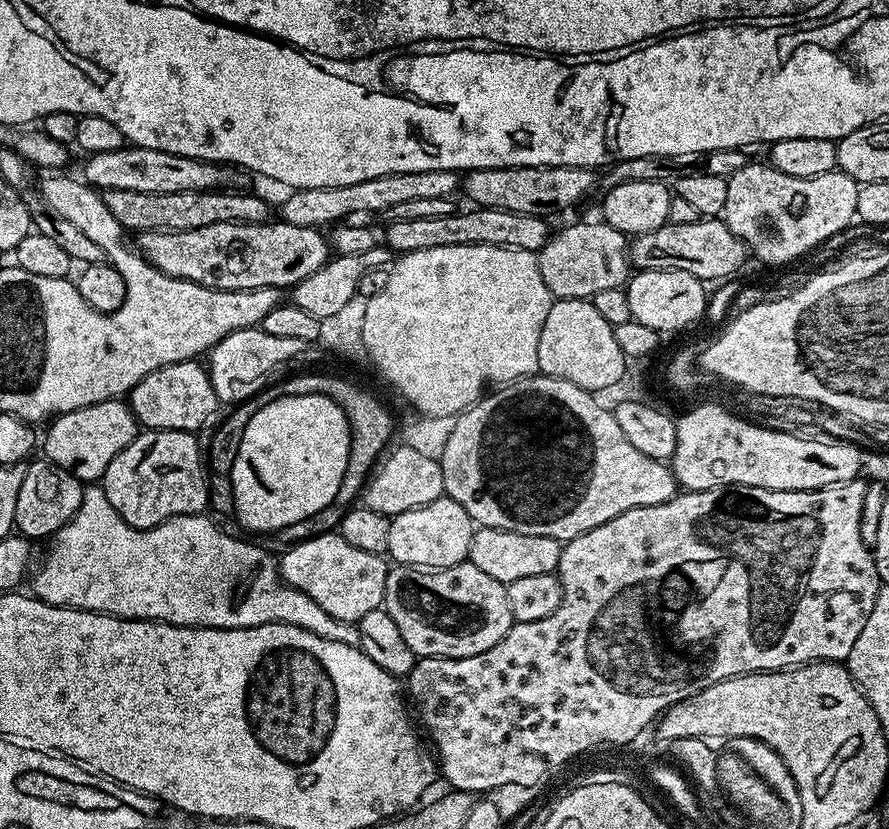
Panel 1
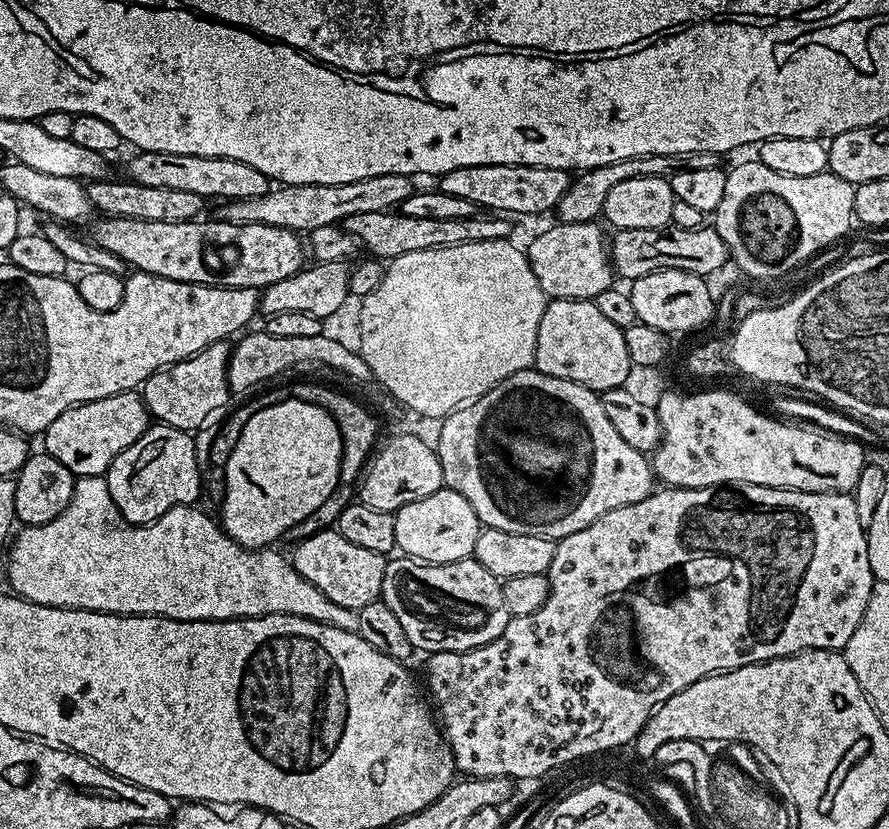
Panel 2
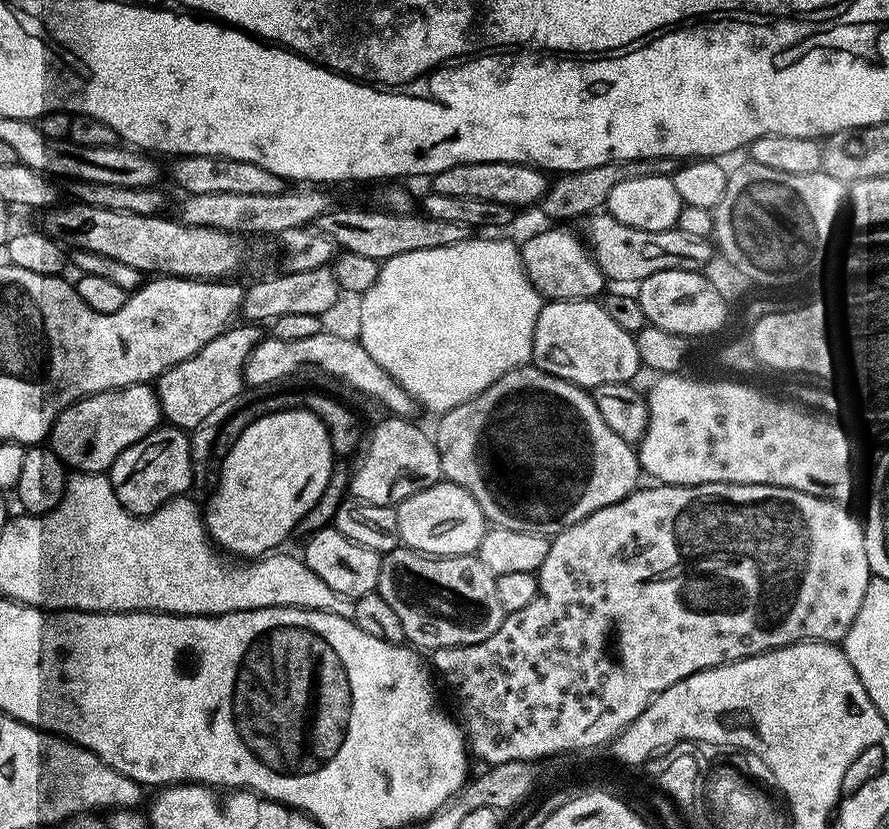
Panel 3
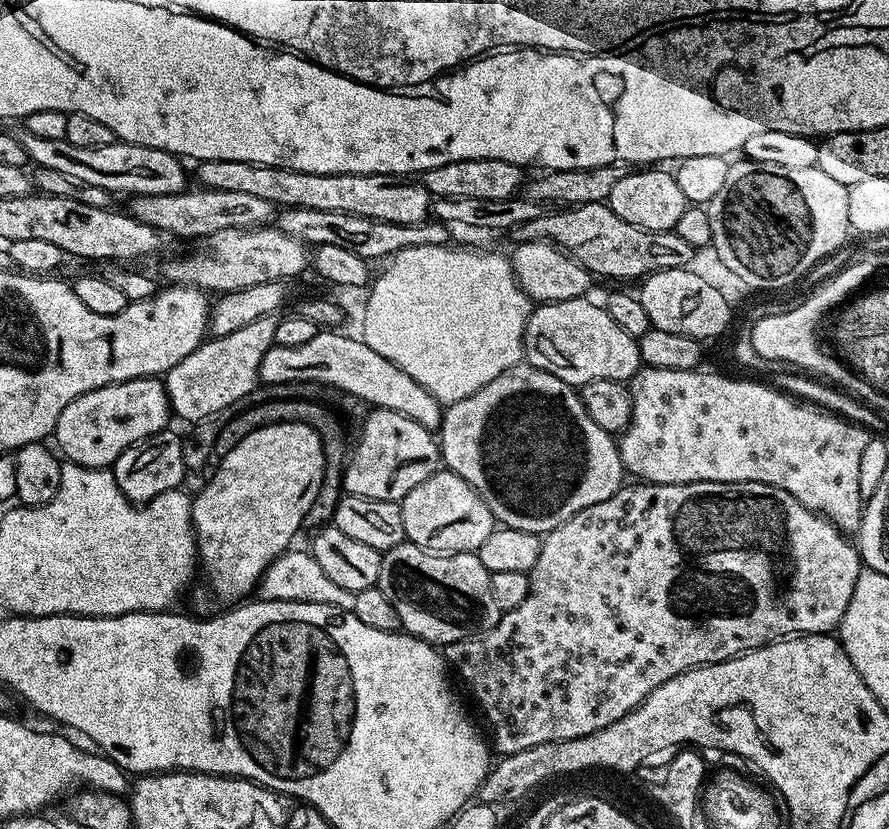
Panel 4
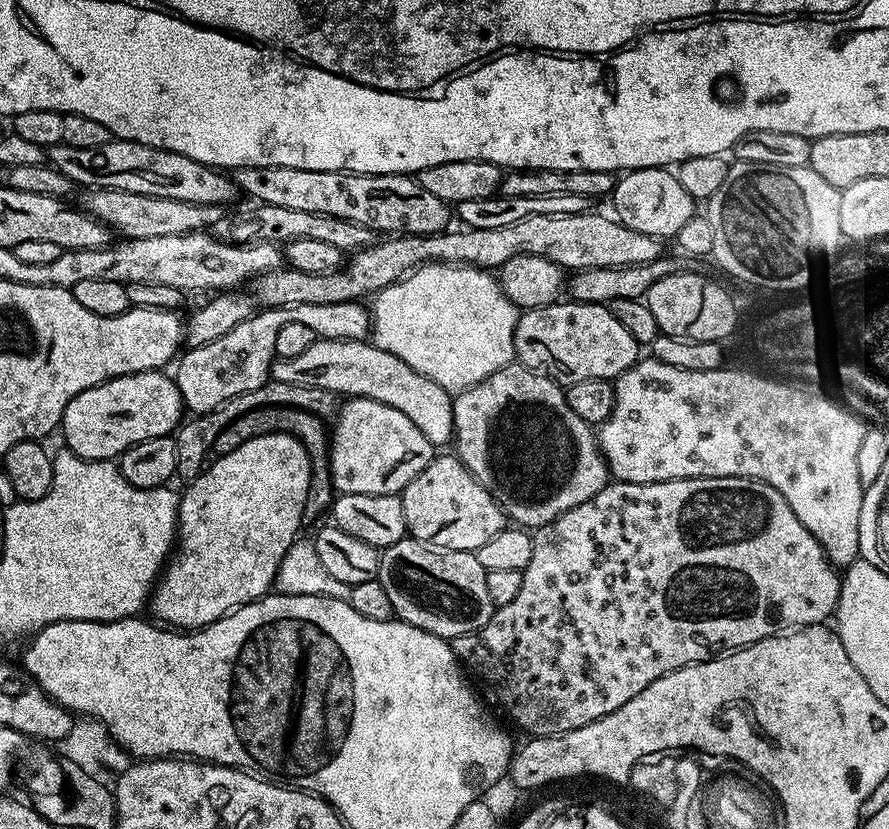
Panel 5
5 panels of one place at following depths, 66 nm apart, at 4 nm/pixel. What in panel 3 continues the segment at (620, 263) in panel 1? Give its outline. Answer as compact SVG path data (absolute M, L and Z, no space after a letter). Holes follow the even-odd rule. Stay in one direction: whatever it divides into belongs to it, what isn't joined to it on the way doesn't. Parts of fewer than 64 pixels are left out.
M548 226L545 232L536 232L525 244L519 245L521 261L529 281L549 300L596 300L605 291L606 278L598 262L588 251L588 245L568 226Z

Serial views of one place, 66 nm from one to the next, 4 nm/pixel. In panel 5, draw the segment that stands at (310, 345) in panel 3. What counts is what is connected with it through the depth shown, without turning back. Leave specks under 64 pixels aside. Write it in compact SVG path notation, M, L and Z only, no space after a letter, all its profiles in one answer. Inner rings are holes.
M317 338L314 346L309 346L302 354L297 354L294 358L286 358L285 360L277 359L271 365L270 376L271 379L282 383L321 387L322 390L330 390L344 398L361 396L362 398L370 398L374 402L382 402L386 406L394 406L394 410L402 410L402 414L406 414L406 418L410 418L410 422L414 422L414 426L418 426L418 430L422 430L422 434L426 434L426 438L433 446L440 446L440 444L451 445L453 443L453 397L446 389L431 381L425 374L420 374L418 371L411 369L401 358L380 349L373 342L363 340L321 340Z

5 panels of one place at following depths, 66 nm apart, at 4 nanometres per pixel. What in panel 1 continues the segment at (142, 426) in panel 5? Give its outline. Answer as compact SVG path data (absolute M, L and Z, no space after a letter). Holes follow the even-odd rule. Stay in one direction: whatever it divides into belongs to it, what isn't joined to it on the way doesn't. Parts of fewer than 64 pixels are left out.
M120 398L98 402L73 412L61 412L48 426L48 437L42 440L43 455L62 466L62 470L70 470L70 474L82 482L99 481L106 466L110 466L118 453L126 450L126 446L130 446L138 435L136 415Z

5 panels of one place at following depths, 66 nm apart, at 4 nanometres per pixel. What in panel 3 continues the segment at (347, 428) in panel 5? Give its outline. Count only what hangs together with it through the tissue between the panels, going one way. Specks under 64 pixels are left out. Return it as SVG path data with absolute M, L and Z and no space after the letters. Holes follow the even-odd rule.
M387 418L372 432L372 441L363 449L364 457L350 476L350 492L362 502L387 508L401 504L418 490L438 484L442 479L440 455L435 439L412 424L408 418Z

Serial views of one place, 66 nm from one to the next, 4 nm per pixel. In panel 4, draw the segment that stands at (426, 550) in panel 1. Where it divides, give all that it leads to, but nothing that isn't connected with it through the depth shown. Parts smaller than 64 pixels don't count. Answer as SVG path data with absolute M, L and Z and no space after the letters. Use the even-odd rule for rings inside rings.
M438 470L422 486L414 486L410 494L399 501L402 510L404 539L417 544L429 552L476 552L490 538L494 521L486 502L458 474Z

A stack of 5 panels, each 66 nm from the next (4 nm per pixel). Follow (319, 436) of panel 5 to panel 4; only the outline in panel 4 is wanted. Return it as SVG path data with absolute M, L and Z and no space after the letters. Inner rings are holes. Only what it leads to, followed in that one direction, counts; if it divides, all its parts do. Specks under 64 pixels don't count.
M302 399L262 401L258 405L242 409L240 413L235 413L225 419L218 430L213 450L217 457L222 457L230 450L234 450L234 446L238 446L238 442L242 442L242 438L246 438L246 434L267 424L281 424L283 420L297 420L308 425L320 436L320 442L324 447L322 486L318 486L318 495L314 497L310 510L306 510L304 519L305 529L319 530L331 521L336 512L344 486L344 466L350 455L349 445L344 445L344 428L340 425L341 417L332 408L318 401Z

